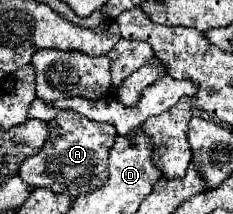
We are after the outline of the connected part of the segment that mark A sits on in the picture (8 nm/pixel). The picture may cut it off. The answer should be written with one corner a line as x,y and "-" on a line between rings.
61,110
61,114
57,114
57,118
49,124
55,128
55,132
51,132
51,138
35,156
27,158
21,164
19,176
23,182
27,182
31,188
43,186
53,192
69,194
73,198
99,188
107,178
107,156
115,142
115,126
93,122
83,114
71,110

